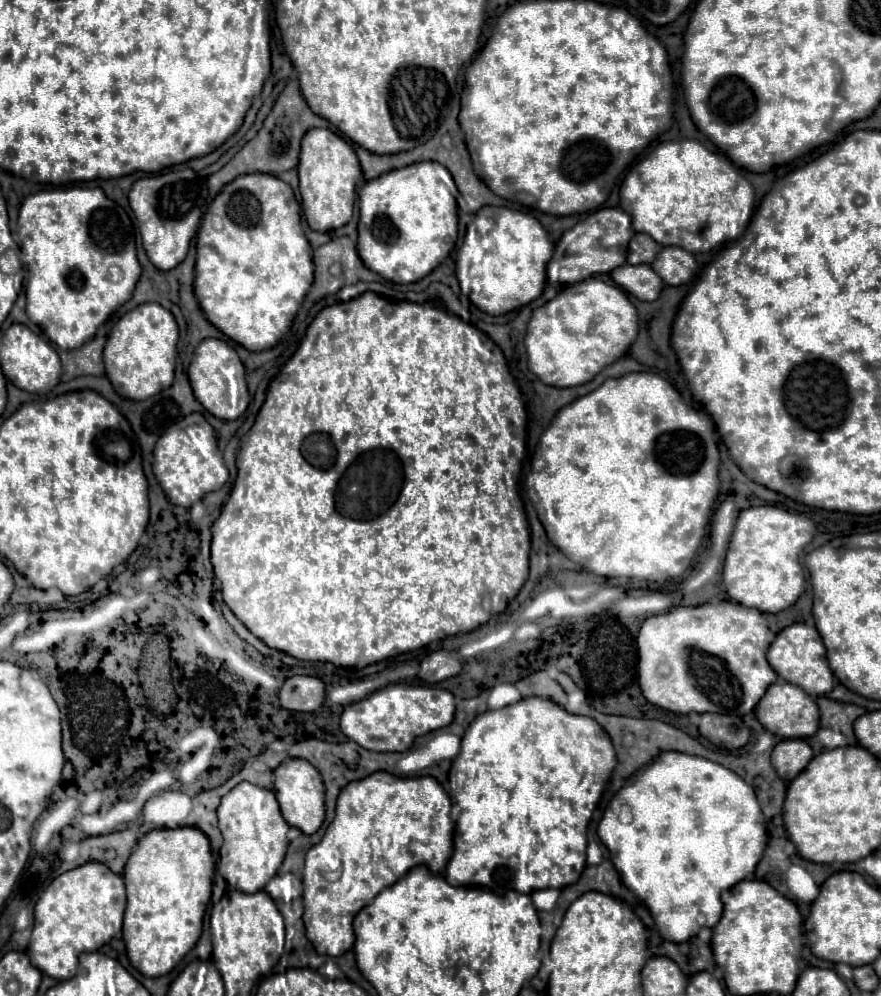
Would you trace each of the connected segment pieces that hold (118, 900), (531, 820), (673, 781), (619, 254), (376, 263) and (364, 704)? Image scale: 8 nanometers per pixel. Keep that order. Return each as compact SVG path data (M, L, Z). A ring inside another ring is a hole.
M87 862L69 872L63 872L47 886L43 896L35 904L35 926L27 948L29 960L33 962L33 966L37 966L51 978L57 980L73 978L77 972L77 958L81 952L95 952L121 932L123 910L125 910L123 878L119 874L113 874L107 866L101 866L101 862Z
M531 696L523 698L511 706L499 708L499 710L487 710L479 714L469 728L463 734L461 740L461 750L457 758L453 760L453 766L449 770L449 796L451 796L451 814L455 818L455 836L453 836L453 854L447 862L445 868L445 880L451 886L483 886L495 894L507 894L509 890L531 894L535 890L543 888L565 888L569 884L575 884L585 868L585 850L587 850L587 824L591 820L591 814L603 794L603 786L609 782L611 772L617 764L617 756L613 750L613 744L603 730L603 726L589 718L589 716L579 716L579 714L569 714L565 708L555 704L553 700Z
M663 752L633 776L611 800L597 834L609 848L621 882L647 904L661 936L669 942L685 942L695 936L701 928L697 924L701 916L705 918L705 926L713 928L723 910L721 892L745 878L753 878L755 866L767 846L765 818L753 788L729 768L683 752ZM621 804L631 806L633 820L629 824L617 820Z
M601 208L589 218L579 222L575 228L567 230L555 254L547 266L547 278L551 284L577 284L595 274L607 274L627 260L627 246L631 240L631 218L621 208Z
M415 162L415 164L409 164L401 170L391 170L389 174L381 174L381 178L373 178L369 180L361 190L359 190L359 212L361 212L361 218L359 218L359 242L357 242L357 252L363 260L363 264L377 272L379 276L383 276L385 280L391 280L391 282L397 282L397 284L411 284L411 282L417 282L421 280L423 276L427 276L435 266L439 266L447 254L453 250L455 246L455 240L457 240L457 202L453 198L453 194L449 192L449 188L445 186L445 182L437 176L439 170L439 164L437 162Z
M391 684L375 690L367 698L349 704L341 714L343 734L359 746L373 752L405 752L417 736L445 728L455 714L455 698L451 692L431 686Z

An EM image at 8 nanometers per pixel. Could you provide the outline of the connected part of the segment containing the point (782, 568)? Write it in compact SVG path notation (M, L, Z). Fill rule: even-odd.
M759 506L759 508L741 510L729 542L725 568L723 568L723 582L731 600L743 606L753 606L761 612L781 612L791 604L795 604L795 600L803 594L803 584L805 584L805 574L799 564L799 554L811 542L813 532L815 526L804 514L791 514L777 506Z

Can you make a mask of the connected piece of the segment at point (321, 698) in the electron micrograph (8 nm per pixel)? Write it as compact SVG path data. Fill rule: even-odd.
M293 676L281 688L281 706L297 712L315 712L325 702L325 682L317 676Z

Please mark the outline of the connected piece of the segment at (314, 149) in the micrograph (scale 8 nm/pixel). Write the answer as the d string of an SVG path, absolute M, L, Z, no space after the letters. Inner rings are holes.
M311 128L301 140L299 154L299 192L303 202L303 214L311 230L329 232L345 226L357 199L357 182L362 179L362 170L355 150L335 132L327 128Z

